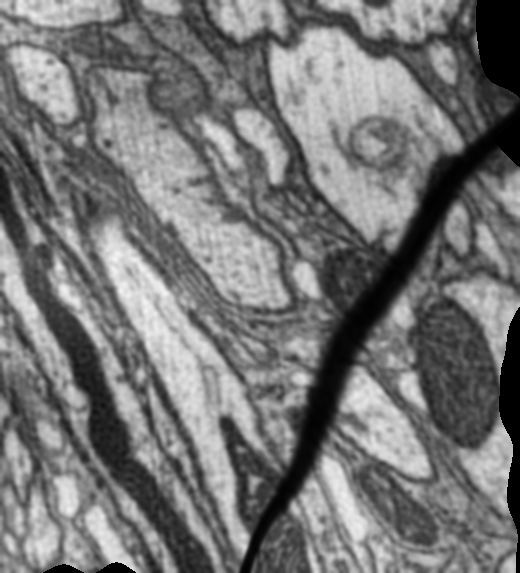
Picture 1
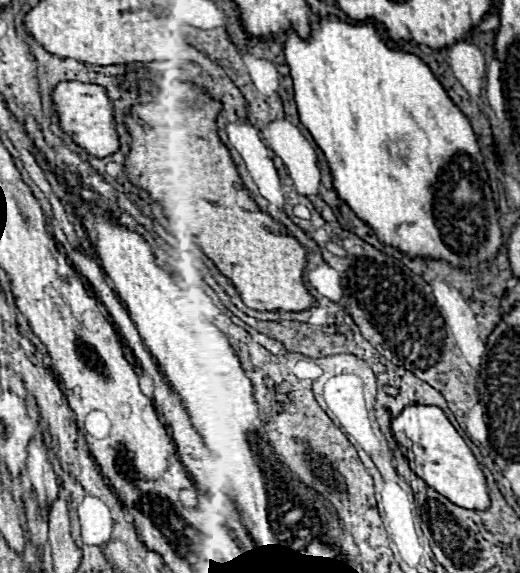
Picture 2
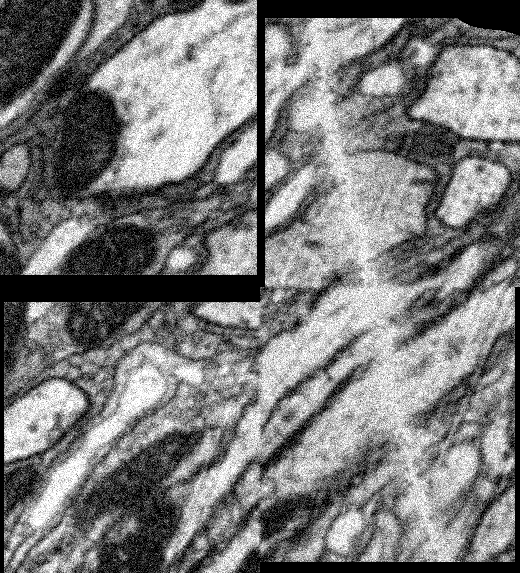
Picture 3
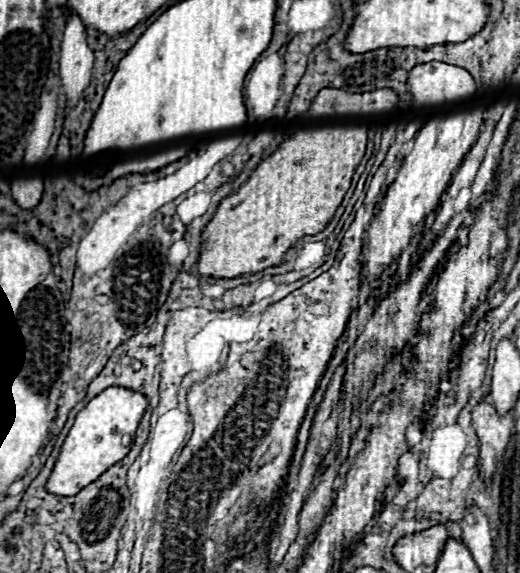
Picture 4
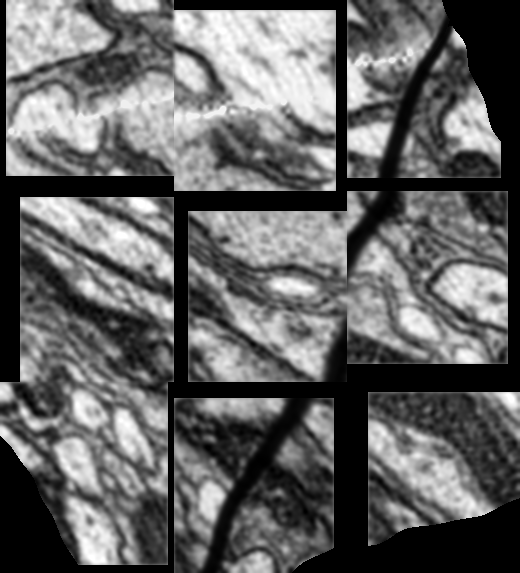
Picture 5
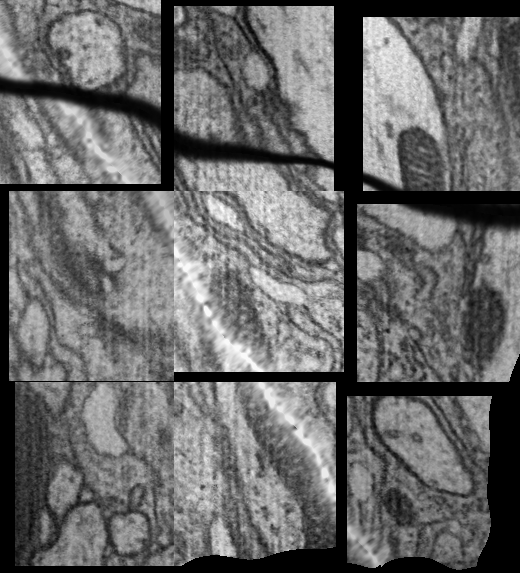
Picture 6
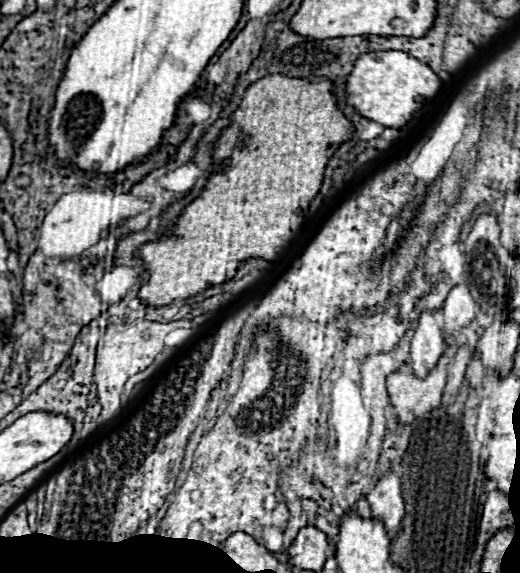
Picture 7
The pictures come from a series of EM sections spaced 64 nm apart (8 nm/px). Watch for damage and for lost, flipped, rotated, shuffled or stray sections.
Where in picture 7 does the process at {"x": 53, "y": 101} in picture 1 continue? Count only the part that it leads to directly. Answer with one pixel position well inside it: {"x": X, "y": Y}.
{"x": 384, "y": 86}

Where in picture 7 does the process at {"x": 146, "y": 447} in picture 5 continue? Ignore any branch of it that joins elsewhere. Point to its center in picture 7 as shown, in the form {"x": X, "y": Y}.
{"x": 426, "y": 345}

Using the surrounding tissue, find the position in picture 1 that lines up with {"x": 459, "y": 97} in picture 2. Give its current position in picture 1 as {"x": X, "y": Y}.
{"x": 438, "y": 90}

